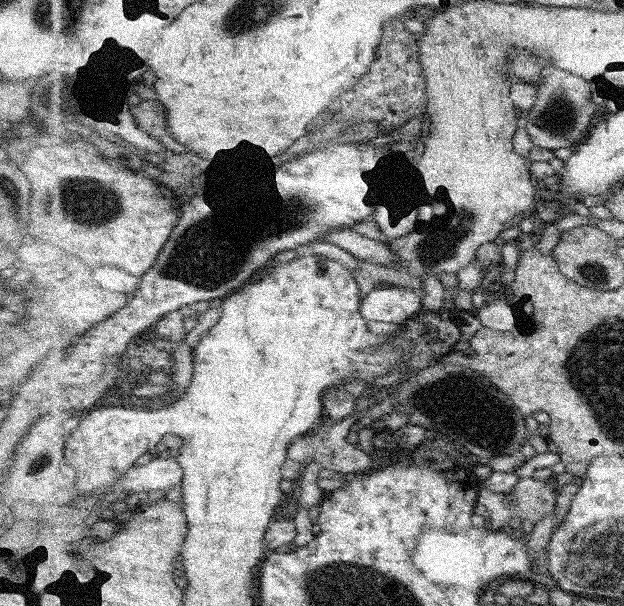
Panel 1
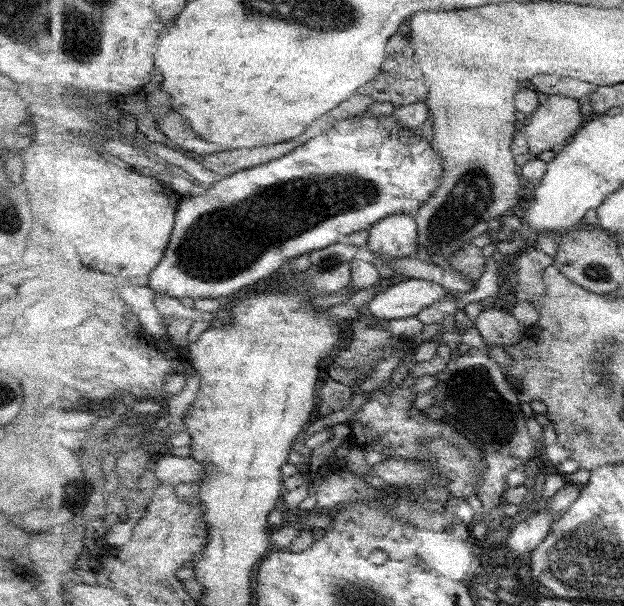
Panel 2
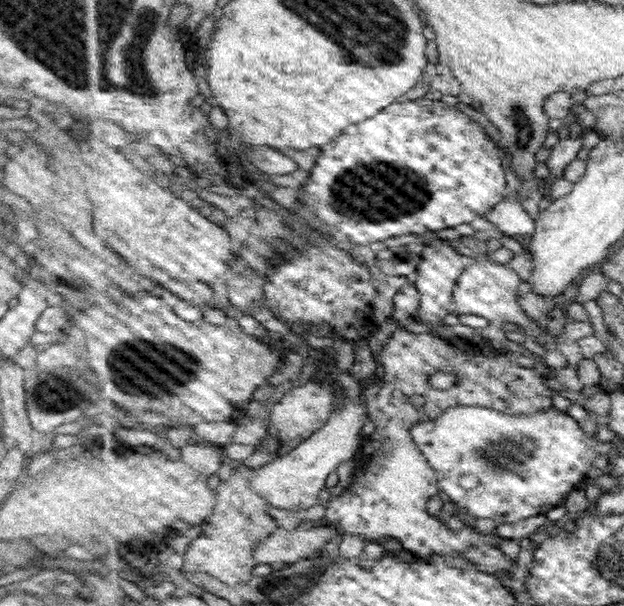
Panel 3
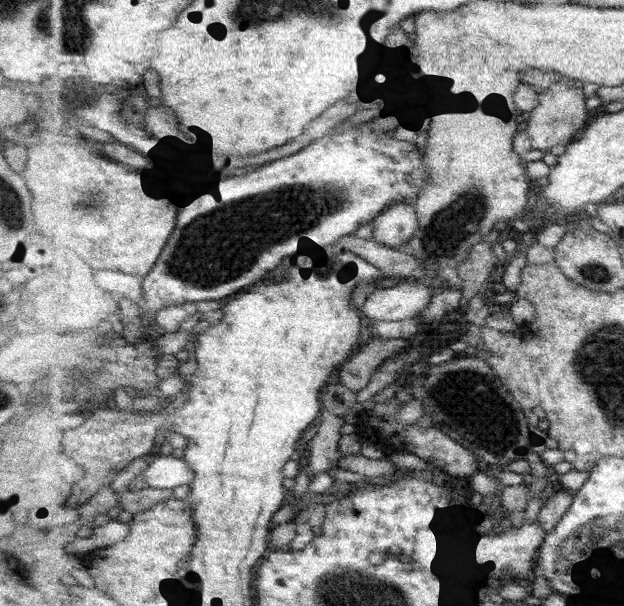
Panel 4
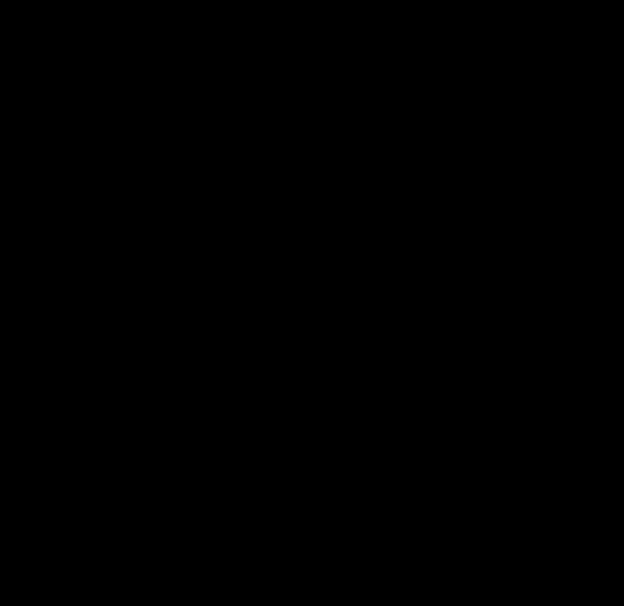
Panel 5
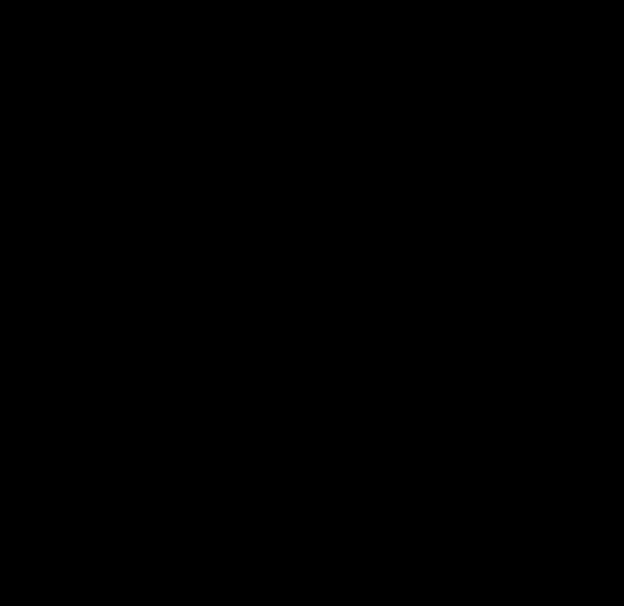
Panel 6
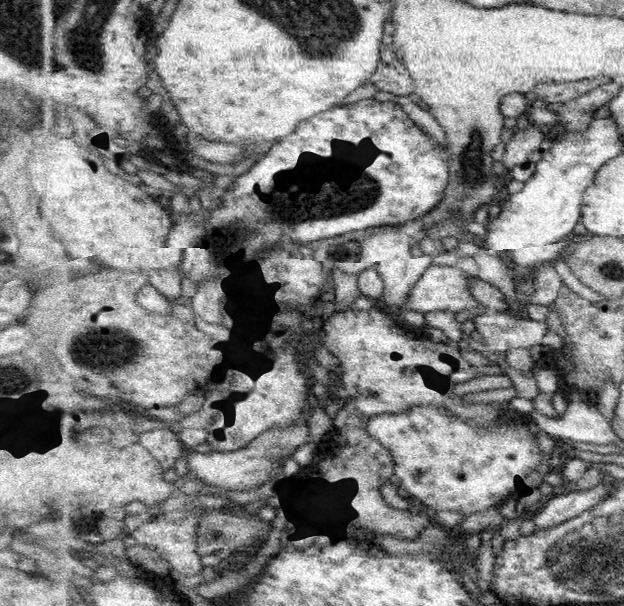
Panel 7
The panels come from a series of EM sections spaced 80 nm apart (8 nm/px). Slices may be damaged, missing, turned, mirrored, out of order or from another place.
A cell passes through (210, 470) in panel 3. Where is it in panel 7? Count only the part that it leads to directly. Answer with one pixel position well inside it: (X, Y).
(163, 444)

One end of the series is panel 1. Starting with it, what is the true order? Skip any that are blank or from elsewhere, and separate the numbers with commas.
1, 4, 2, 7, 3

